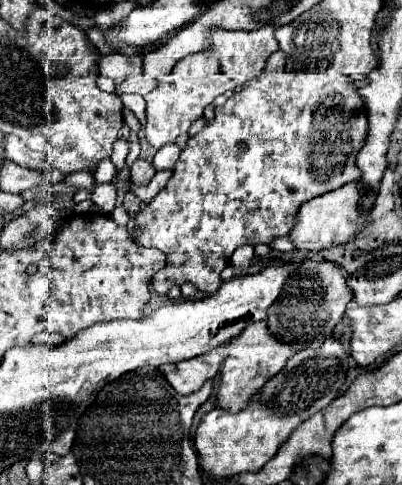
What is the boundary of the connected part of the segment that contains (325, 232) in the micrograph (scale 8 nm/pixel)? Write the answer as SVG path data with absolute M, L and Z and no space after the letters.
M347 183L335 191L329 191L319 197L313 197L311 201L305 201L295 213L289 239L297 251L303 251L303 253L321 251L321 249L329 249L329 247L353 241L357 233L363 231L365 223L367 219L361 221L361 217L357 217L357 183Z

